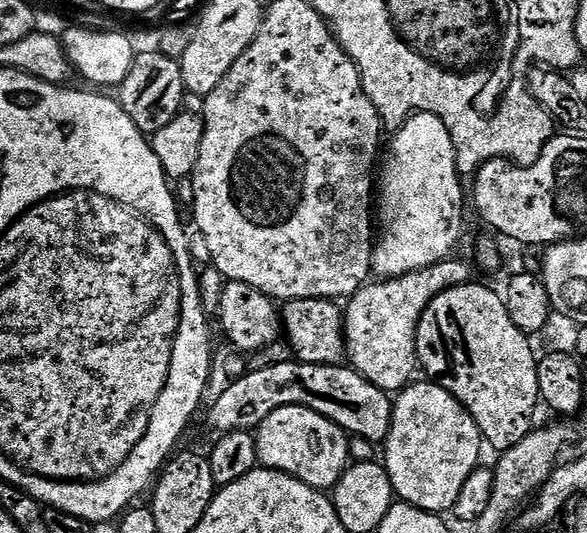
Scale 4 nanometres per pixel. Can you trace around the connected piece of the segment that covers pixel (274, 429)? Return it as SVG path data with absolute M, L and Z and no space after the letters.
M288 410L274 412L266 416L266 420L255 431L259 461L265 467L279 468L285 474L291 474L293 478L302 480L307 486L313 486L315 490L324 492L335 487L346 469L346 442L340 427L329 425L328 442L324 438L315 442L314 439L308 438L306 427L296 427L294 423L288 422L288 416L290 416Z

